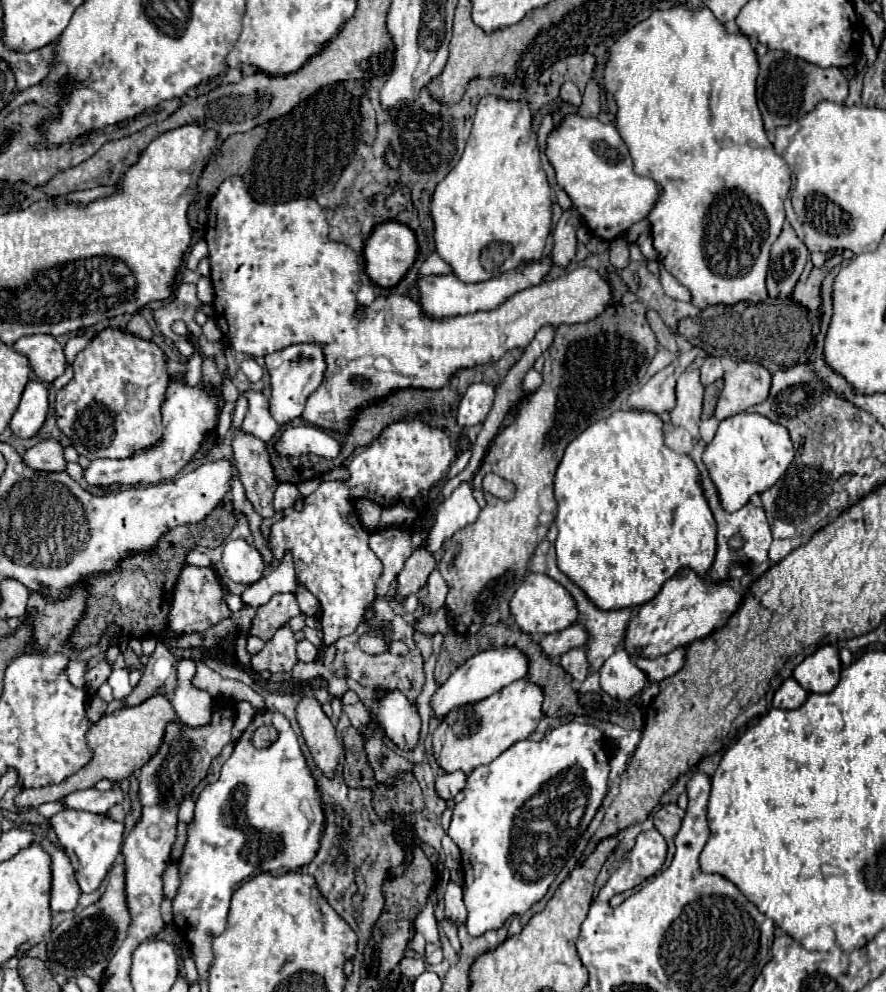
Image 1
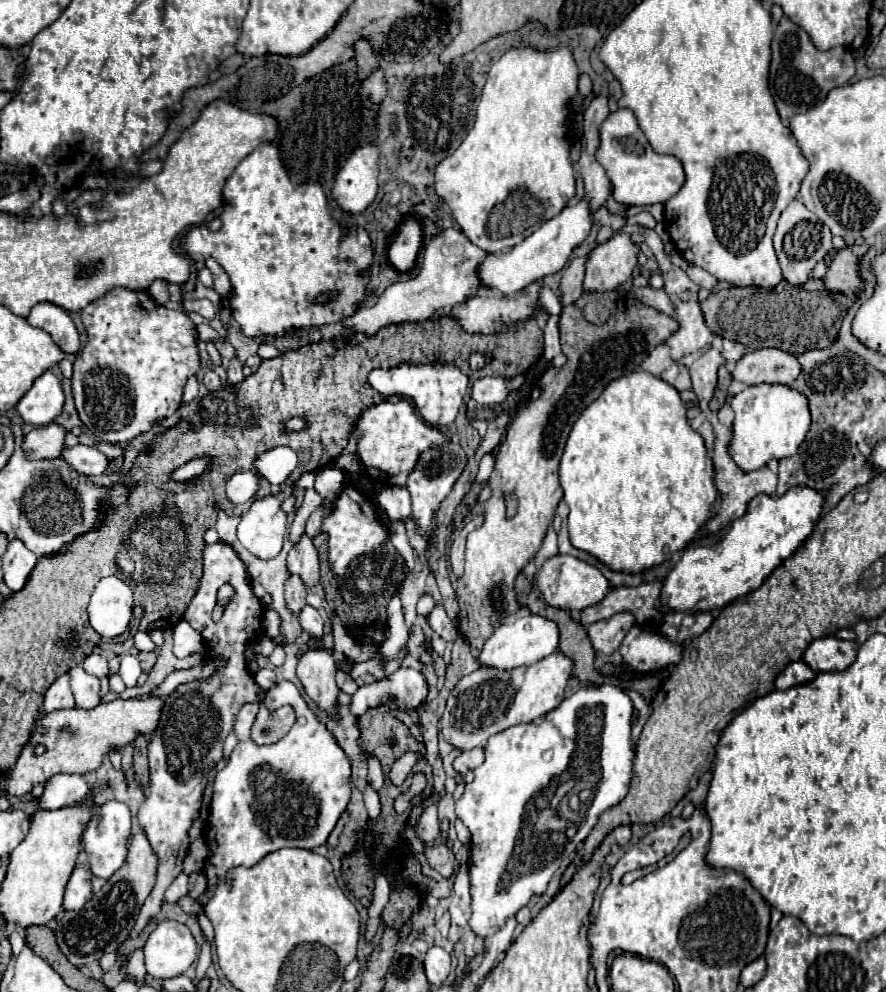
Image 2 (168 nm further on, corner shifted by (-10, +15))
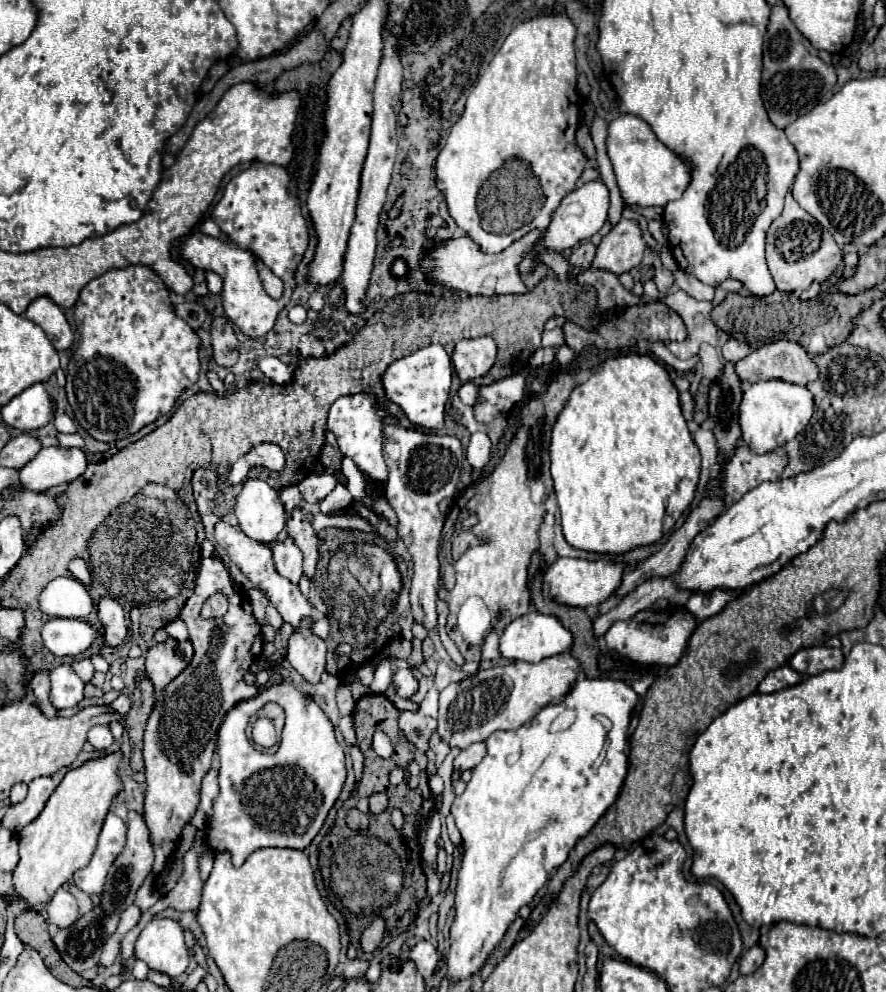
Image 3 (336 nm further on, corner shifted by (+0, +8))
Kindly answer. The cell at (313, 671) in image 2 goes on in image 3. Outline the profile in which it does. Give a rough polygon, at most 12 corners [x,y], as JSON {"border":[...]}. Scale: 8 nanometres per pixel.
{"border":[[301,620],[285,658],[307,682],[325,670],[327,644]]}

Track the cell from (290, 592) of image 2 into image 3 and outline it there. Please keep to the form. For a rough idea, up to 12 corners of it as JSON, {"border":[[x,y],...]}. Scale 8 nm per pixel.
{"border":[[293,538],[275,540],[281,576],[299,582],[303,556]]}

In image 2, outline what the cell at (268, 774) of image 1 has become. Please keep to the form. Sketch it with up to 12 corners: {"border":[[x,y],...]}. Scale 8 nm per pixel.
{"border":[[291,681],[263,705],[297,721],[273,745],[235,719],[215,775],[207,889],[275,849],[315,849],[351,797],[351,765]]}

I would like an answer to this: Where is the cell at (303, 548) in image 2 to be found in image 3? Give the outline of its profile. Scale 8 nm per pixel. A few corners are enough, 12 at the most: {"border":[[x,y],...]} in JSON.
{"border":[[295,508],[287,534],[303,552],[303,572],[311,578],[319,558],[319,536],[307,514]]}

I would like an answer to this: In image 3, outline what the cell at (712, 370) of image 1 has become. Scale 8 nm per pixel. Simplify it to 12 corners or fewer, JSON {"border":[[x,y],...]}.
{"border":[[731,338],[723,344],[723,358],[737,362],[751,354],[749,344]]}

